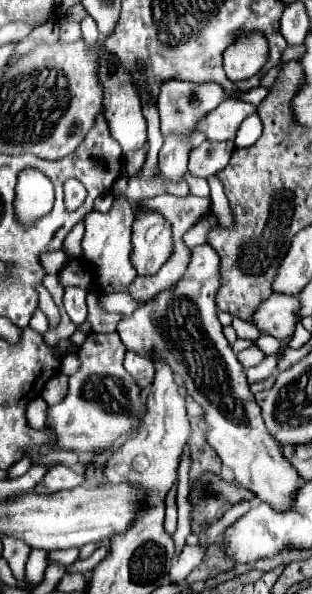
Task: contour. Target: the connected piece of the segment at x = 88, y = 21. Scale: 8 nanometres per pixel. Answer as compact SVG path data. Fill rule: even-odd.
M90 16L82 18L82 20L80 20L80 26L82 26L82 36L84 36L84 40L86 40L86 42L90 42L90 44L92 44L92 42L100 36L98 26L94 24L94 20L92 20Z

